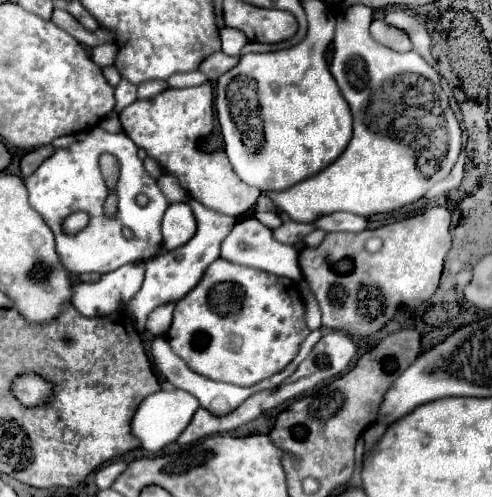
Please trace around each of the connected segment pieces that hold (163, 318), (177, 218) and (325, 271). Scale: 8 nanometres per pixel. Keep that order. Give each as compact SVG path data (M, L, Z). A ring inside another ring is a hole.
M169 302L169 304L157 306L153 310L153 334L155 336L165 336L167 334L171 318L173 318L173 308L175 308L175 304Z
M169 204L163 216L163 246L173 250L183 246L197 230L195 216L189 204Z
M435 206L425 210L419 216L399 220L373 230L365 229L359 234L349 234L349 232L327 234L317 248L305 246L299 252L299 266L323 312L323 326L333 330L343 330L351 336L369 336L369 334L375 334L387 320L395 316L399 304L419 306L427 298L431 298L439 286L443 258L451 248L449 222L451 222L449 210L443 206ZM373 236L379 236L383 240L381 250L377 250L375 254L365 250L365 240Z

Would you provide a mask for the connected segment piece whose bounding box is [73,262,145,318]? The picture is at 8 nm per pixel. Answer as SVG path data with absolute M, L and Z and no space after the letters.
M133 262L101 276L95 284L75 284L73 306L87 318L107 316L139 291L144 274L145 263Z

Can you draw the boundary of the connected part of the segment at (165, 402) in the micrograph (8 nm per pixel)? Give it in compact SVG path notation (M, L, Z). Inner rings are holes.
M161 390L157 394L151 394L141 402L139 410L133 416L133 424L131 424L133 434L141 440L143 450L147 450L149 454L157 454L167 444L171 444L179 438L179 434L187 428L187 424L191 422L197 408L199 408L199 400L185 390L171 390L171 392Z

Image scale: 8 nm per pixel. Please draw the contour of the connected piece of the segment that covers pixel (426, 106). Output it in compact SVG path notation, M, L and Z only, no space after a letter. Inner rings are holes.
M361 4L351 6L337 18L333 40L335 52L331 74L351 106L353 138L345 152L321 174L315 174L285 192L271 192L271 200L277 210L255 214L255 218L271 230L279 228L283 218L313 222L339 210L359 216L399 210L423 198L425 192L445 178L457 162L461 152L461 128L449 108L447 94L439 84L439 74L413 50L393 52L391 48L377 44L369 34L371 22L371 8ZM387 80L395 80L395 110L383 110L383 118L369 116L367 110L375 100L377 90ZM427 158L429 166L423 166L421 162L427 162Z

